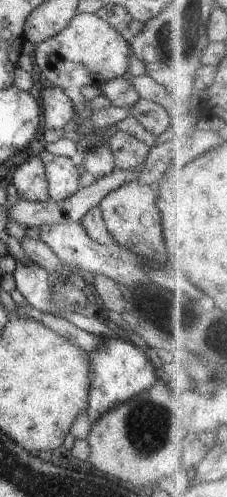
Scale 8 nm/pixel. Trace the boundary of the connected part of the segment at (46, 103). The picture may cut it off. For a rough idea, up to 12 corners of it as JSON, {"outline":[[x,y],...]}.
{"outline":[[60,85],[41,92],[43,122],[61,129],[76,116],[71,98]]}

